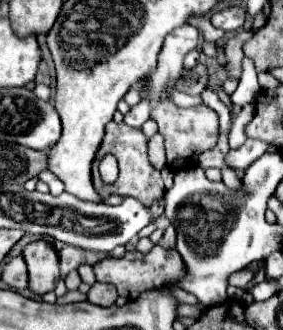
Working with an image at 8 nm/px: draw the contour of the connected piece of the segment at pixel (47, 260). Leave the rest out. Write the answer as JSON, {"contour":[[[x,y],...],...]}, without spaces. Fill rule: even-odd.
{"contour":[[[34,241],[34,243],[26,245],[22,257],[28,265],[30,291],[34,291],[36,295],[54,291],[56,283],[60,281],[56,249],[48,241]]]}

